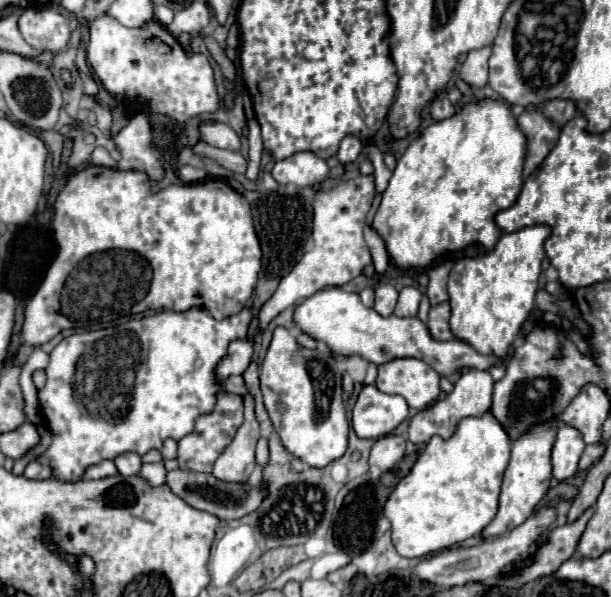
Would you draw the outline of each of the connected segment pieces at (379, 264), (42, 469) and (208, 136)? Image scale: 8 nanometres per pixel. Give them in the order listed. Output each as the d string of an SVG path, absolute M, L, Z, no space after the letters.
M367 223L365 224L363 232L366 245L368 246L372 256L375 272L379 275L383 275L389 266L384 242Z
M30 462L24 470L24 476L28 478L36 478L36 480L42 480L42 478L52 478L52 468L48 466L42 466L40 462Z
M202 120L198 130L200 130L202 140L216 146L216 148L226 148L226 150L240 148L240 138L236 136L236 132L228 124L222 124L216 120Z

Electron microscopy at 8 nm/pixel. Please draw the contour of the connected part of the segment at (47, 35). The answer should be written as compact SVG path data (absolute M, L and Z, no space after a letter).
M26 8L18 18L18 28L22 38L34 48L48 48L48 52L60 52L70 38L68 18L56 10L36 10Z

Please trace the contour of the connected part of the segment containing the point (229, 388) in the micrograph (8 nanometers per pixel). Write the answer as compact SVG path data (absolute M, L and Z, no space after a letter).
M230 376L230 378L226 380L226 384L224 384L224 390L226 390L226 392L232 392L232 394L240 394L240 396L244 396L244 394L248 392L242 376Z

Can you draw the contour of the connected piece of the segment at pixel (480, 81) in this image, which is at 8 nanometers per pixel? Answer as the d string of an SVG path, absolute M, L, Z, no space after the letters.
M490 48L468 52L466 62L460 66L458 76L472 88L484 88L488 84L488 56Z

